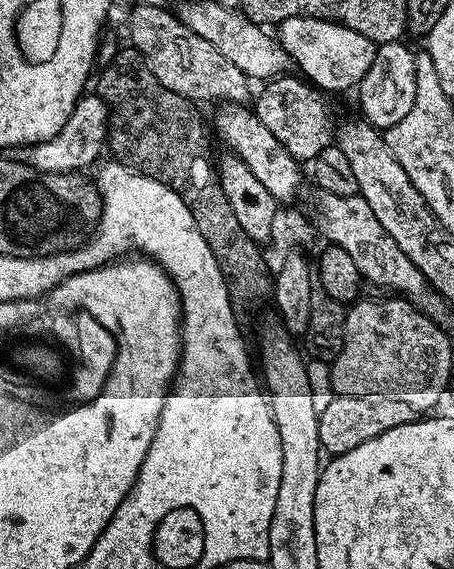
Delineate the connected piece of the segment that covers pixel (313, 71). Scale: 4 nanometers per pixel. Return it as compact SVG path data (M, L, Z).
M292 17L282 21L279 40L283 51L287 51L290 62L294 66L298 65L306 73L304 76L326 94L341 93L344 89L356 90L377 54L371 39L359 31L348 29L346 25L325 21L322 17Z

